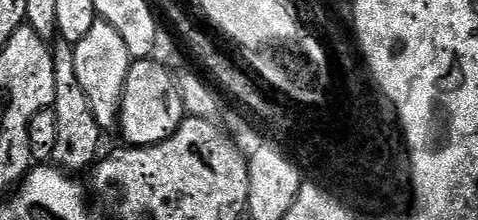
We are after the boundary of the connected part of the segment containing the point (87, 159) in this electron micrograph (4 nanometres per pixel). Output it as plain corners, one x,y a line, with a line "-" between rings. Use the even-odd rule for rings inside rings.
62,39
56,40
53,45
53,80
57,83
53,106
57,115
57,147
53,147
51,161
64,171
87,168
90,170
100,156
99,136
101,136
101,130
89,107
89,99
85,99
85,90
77,80
74,48
69,42

